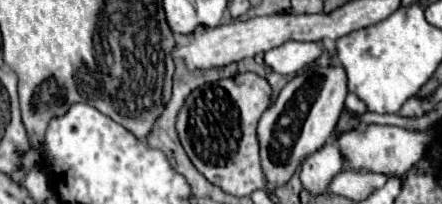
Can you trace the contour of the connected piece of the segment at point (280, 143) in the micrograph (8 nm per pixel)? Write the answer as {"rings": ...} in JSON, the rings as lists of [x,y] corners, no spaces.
{"rings":[[[333,61],[329,65],[311,63],[303,73],[295,75],[279,93],[277,101],[263,113],[257,135],[261,143],[261,165],[267,177],[267,187],[275,187],[289,181],[299,163],[313,151],[317,151],[325,139],[335,131],[337,119],[345,107],[347,75],[343,65]]]}

